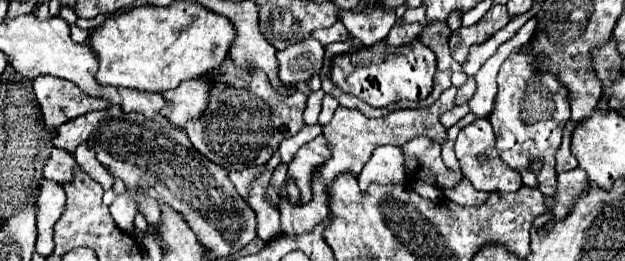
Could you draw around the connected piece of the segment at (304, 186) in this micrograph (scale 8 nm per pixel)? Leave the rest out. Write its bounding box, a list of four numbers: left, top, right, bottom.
[282,134,332,204]

